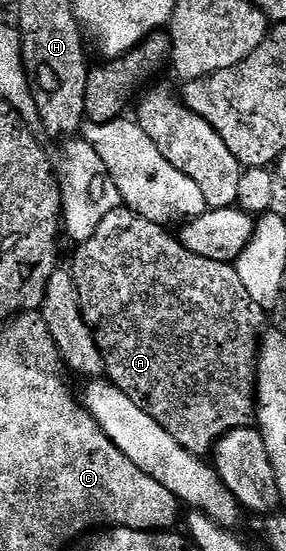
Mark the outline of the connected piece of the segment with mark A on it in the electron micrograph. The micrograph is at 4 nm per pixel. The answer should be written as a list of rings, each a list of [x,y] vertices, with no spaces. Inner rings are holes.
[[[119,206],[96,226],[96,234],[83,244],[77,245],[78,253],[74,256],[72,271],[76,282],[78,305],[82,311],[84,322],[90,327],[98,352],[102,356],[102,367],[109,383],[119,388],[125,396],[132,398],[146,413],[160,424],[180,446],[184,446],[193,456],[205,457],[213,453],[214,445],[224,434],[237,428],[249,428],[256,420],[256,397],[258,395],[258,345],[263,335],[262,316],[264,309],[252,302],[248,290],[244,290],[244,282],[240,282],[240,274],[233,263],[216,262],[212,258],[200,258],[200,254],[192,254],[182,244],[177,235],[170,236],[169,227],[152,222],[143,216],[137,216],[132,209]]]

